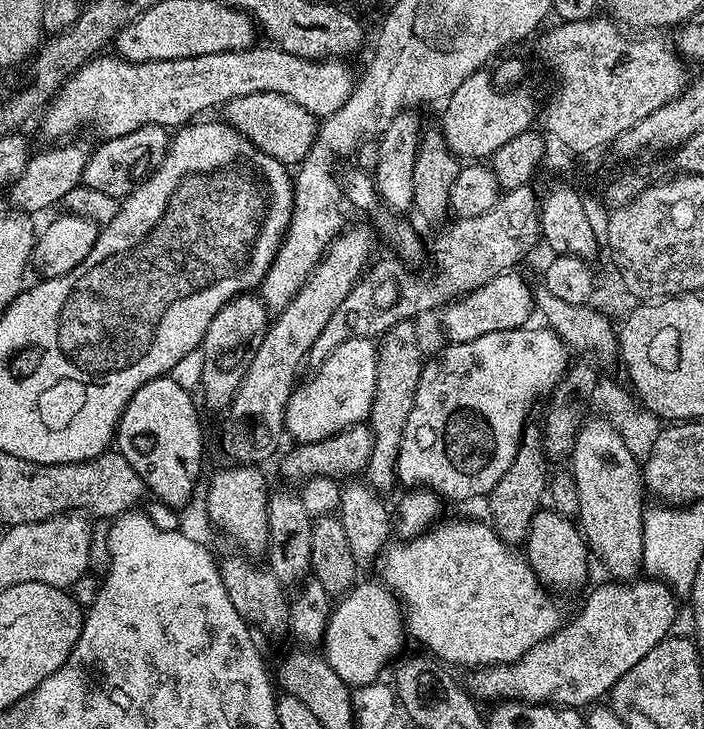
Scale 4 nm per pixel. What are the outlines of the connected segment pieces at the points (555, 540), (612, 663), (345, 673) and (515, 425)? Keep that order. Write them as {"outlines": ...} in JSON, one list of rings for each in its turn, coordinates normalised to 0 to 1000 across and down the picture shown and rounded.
{"outlines":[[[[783,700],[761,702],[753,716],[750,739],[741,748],[741,757],[761,791],[774,804],[790,805],[795,812],[818,812],[835,796],[837,748],[822,723],[798,705]]],[[[898,793],[891,798],[864,798],[852,801],[830,823],[824,841],[813,852],[803,855],[794,866],[777,872],[764,886],[747,892],[741,903],[727,911],[697,911],[695,916],[679,916],[662,934],[669,953],[678,962],[709,963],[713,960],[741,960],[747,966],[788,966],[798,971],[834,973],[865,953],[871,941],[896,919],[902,911],[912,908],[935,881],[947,878],[956,866],[955,855],[960,850],[960,827],[963,819],[953,807],[939,796],[925,793]]],[[[507,800],[466,845],[457,898],[474,925],[480,925],[480,930],[497,941],[534,936],[541,926],[538,922],[570,898],[568,888],[577,879],[577,857],[567,822],[541,800],[533,800]]],[[[746,447],[730,453],[702,453],[702,458],[685,458],[685,464],[673,464],[668,469],[632,471],[628,480],[618,484],[621,488],[604,498],[602,506],[598,508],[594,519],[594,535],[588,540],[588,557],[582,562],[582,573],[577,573],[577,590],[571,590],[571,606],[565,617],[563,656],[570,665],[575,664],[575,671],[591,672],[601,665],[604,671],[618,675],[621,680],[632,687],[670,686],[675,680],[688,683],[702,672],[707,656],[713,656],[713,650],[719,650],[719,645],[724,645],[724,634],[730,634],[730,623],[739,610],[739,598],[747,586],[744,575],[749,573],[750,564],[760,557],[761,549],[770,547],[771,543],[774,547],[783,539],[784,534],[790,531],[790,525],[807,509],[810,498],[810,479],[807,473],[795,468],[795,460],[791,455],[784,454],[777,447],[756,449]]]]}

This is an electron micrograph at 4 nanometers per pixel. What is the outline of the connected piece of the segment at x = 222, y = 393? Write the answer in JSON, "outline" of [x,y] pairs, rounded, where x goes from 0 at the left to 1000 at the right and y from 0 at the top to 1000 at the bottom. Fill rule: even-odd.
{"outline":[[[364,403],[334,406],[310,425],[310,431],[304,431],[283,475],[283,481],[290,483],[284,494],[284,521],[290,525],[290,549],[298,558],[318,562],[330,553],[372,464],[381,457],[382,443],[384,424]]]}

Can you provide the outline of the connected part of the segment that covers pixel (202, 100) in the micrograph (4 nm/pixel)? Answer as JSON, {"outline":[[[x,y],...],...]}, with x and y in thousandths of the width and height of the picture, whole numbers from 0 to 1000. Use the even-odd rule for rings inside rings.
{"outline":[[[359,63],[348,71],[317,71],[315,74],[287,74],[281,80],[253,80],[251,82],[226,82],[192,88],[173,82],[163,74],[132,77],[107,102],[97,106],[84,126],[74,133],[55,166],[57,176],[70,187],[70,193],[80,195],[87,189],[102,189],[112,176],[126,170],[143,188],[185,184],[185,178],[196,178],[196,173],[223,170],[240,178],[254,177],[268,167],[277,166],[283,154],[294,148],[311,150],[332,134],[344,134],[344,129],[395,129],[416,137],[429,145],[442,159],[459,162],[474,156],[497,134],[503,119],[503,102],[483,80],[436,82],[418,74],[406,74],[399,66]]]}

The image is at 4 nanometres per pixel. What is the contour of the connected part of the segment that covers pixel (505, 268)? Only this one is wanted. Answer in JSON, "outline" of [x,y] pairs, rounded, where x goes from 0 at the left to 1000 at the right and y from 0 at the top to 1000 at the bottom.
{"outline":[[[754,257],[723,258],[706,274],[705,281],[690,294],[679,294],[673,299],[648,299],[643,307],[632,318],[619,324],[619,331],[611,335],[611,359],[614,354],[614,369],[609,373],[587,372],[578,362],[572,362],[563,354],[554,357],[536,355],[511,380],[504,392],[491,403],[491,410],[480,425],[474,425],[469,442],[452,458],[446,475],[438,483],[438,494],[445,501],[453,502],[486,469],[497,469],[497,464],[537,464],[554,454],[565,442],[572,439],[589,440],[592,436],[618,429],[642,416],[643,412],[661,406],[665,401],[679,398],[690,387],[696,387],[703,379],[713,379],[729,372],[727,368],[743,351],[756,346],[756,339],[768,333],[767,321],[767,287],[764,284],[764,269],[756,265]]]}

